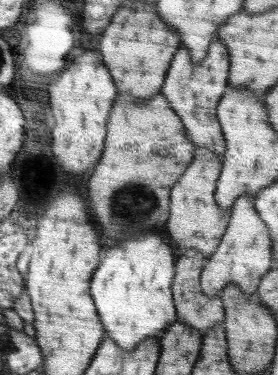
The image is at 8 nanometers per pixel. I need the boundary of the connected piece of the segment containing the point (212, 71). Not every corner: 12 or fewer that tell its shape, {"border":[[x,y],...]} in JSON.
{"border":[[216,39],[200,67],[184,46],[162,87],[195,148],[223,161],[217,107],[228,49]]}

